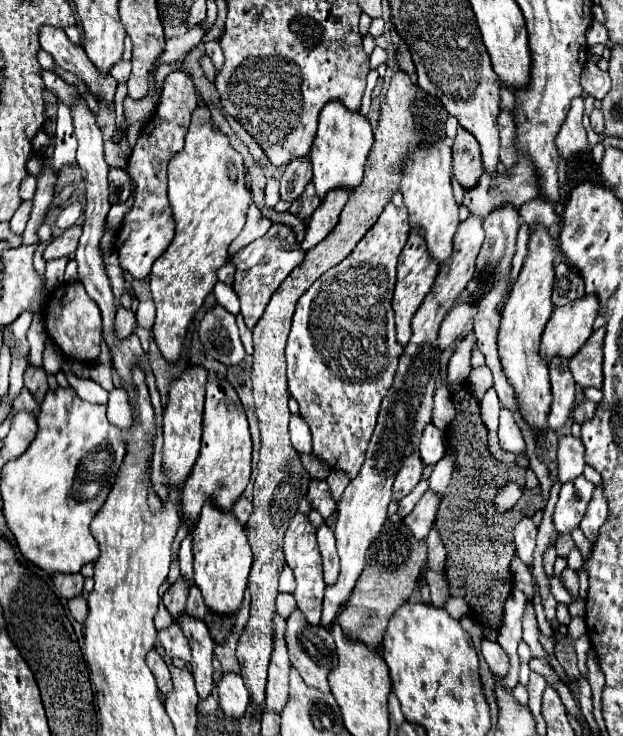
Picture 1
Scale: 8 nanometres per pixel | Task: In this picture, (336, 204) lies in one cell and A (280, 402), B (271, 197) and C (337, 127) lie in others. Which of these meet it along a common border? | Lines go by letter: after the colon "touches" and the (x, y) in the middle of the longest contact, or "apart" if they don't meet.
A: touches (333, 226)
B: apart
C: touches (336, 189)

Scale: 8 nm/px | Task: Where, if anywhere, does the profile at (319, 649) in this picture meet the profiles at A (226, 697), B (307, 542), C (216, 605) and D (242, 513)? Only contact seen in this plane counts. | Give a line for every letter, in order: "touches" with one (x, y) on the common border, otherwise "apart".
A: apart
B: touches (307, 619)
C: apart
D: apart

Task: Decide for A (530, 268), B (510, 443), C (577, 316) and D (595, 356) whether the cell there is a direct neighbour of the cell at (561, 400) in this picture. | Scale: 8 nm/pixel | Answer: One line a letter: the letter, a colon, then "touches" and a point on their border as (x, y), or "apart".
A: touches (551, 394)
B: apart
C: touches (560, 356)
D: touches (571, 373)

